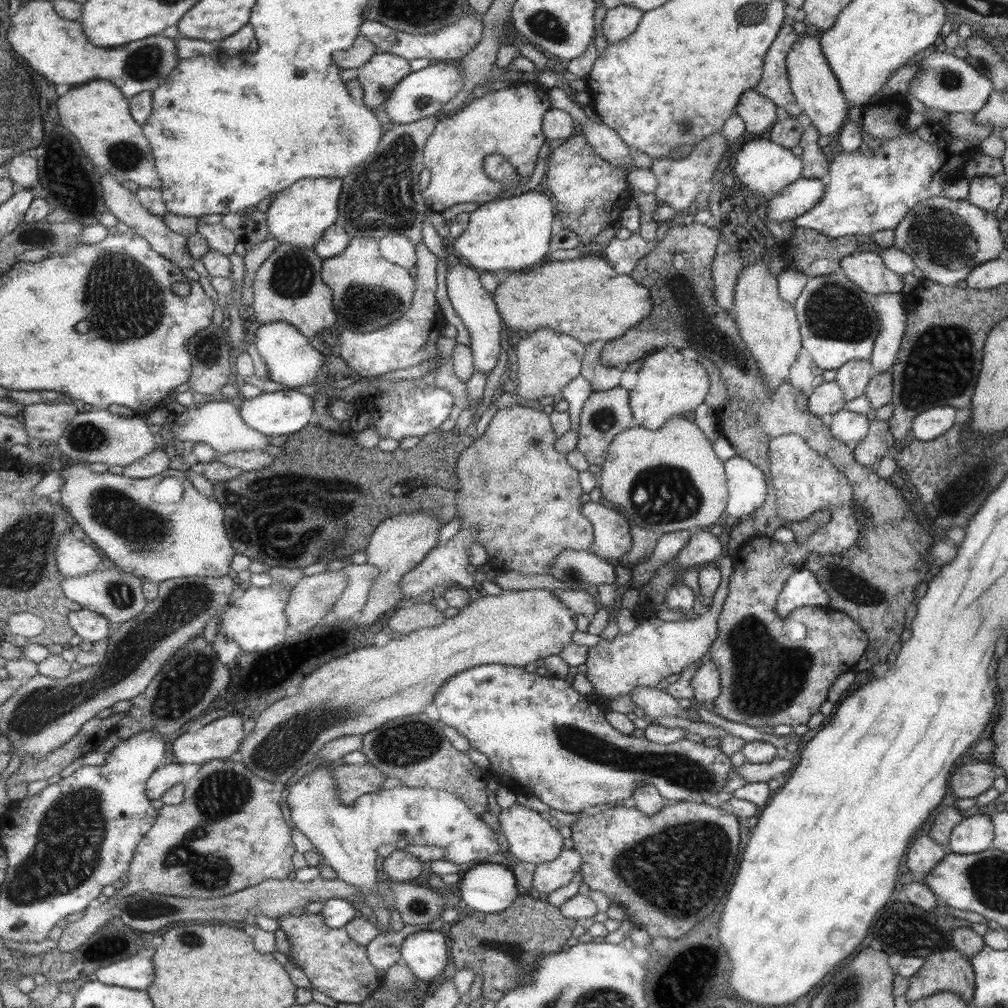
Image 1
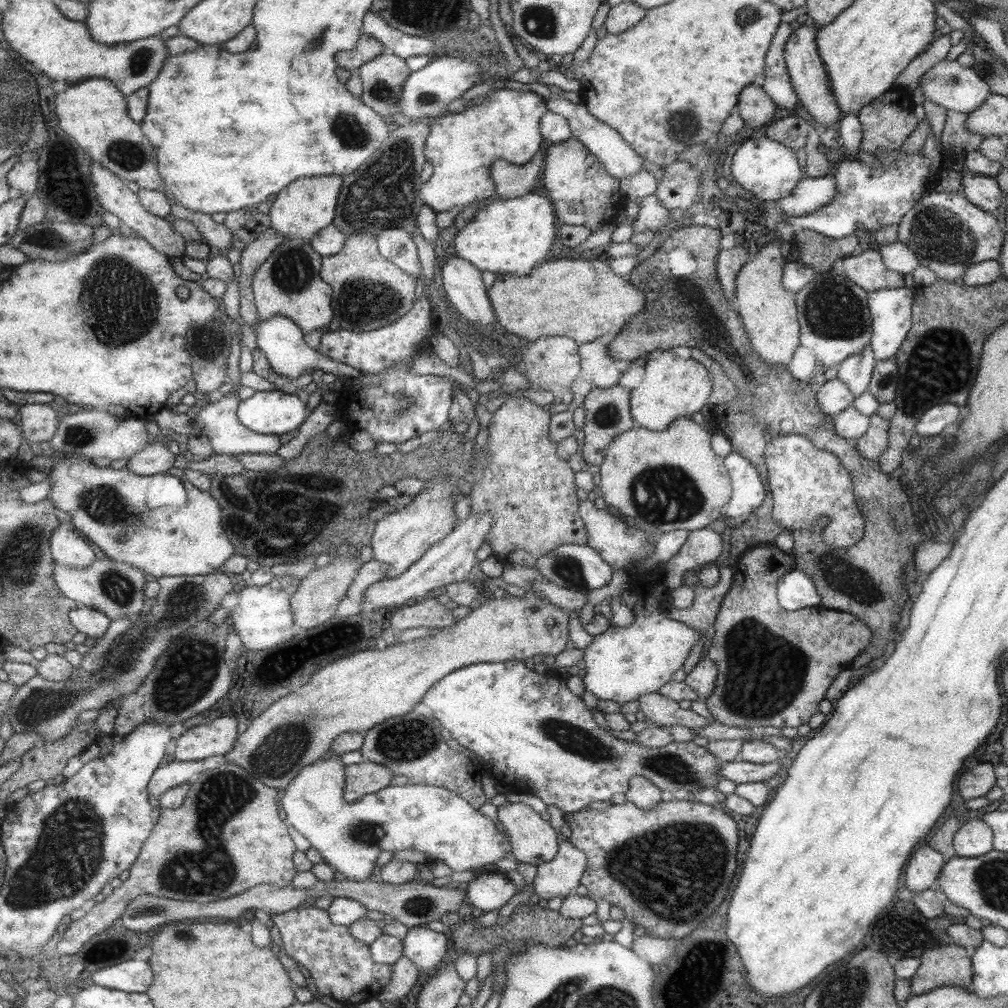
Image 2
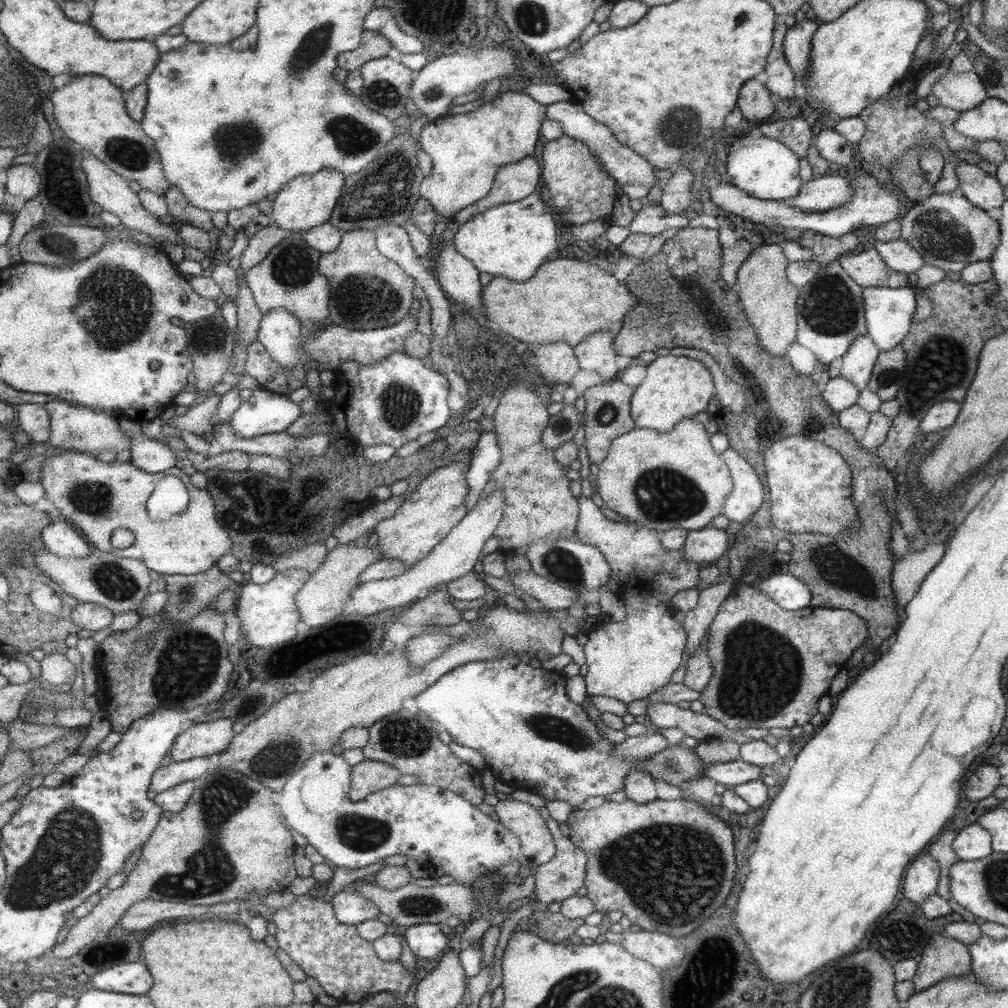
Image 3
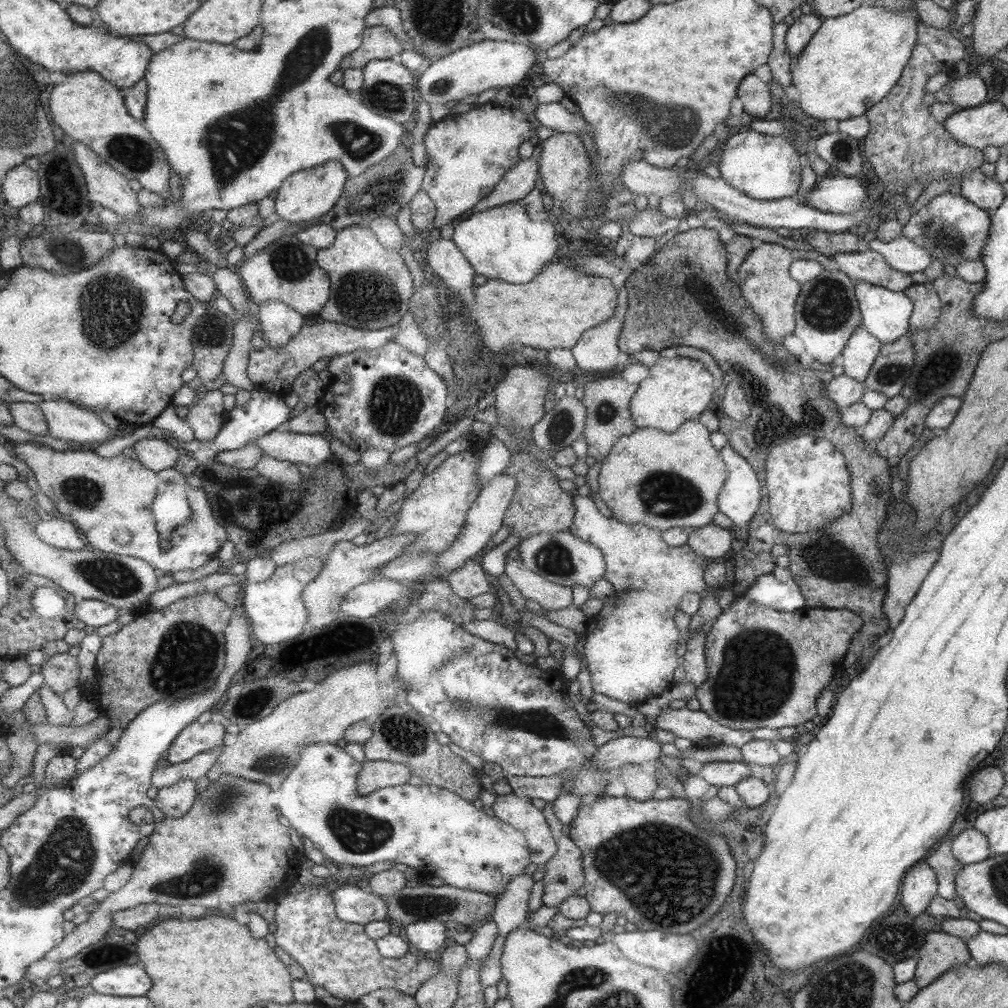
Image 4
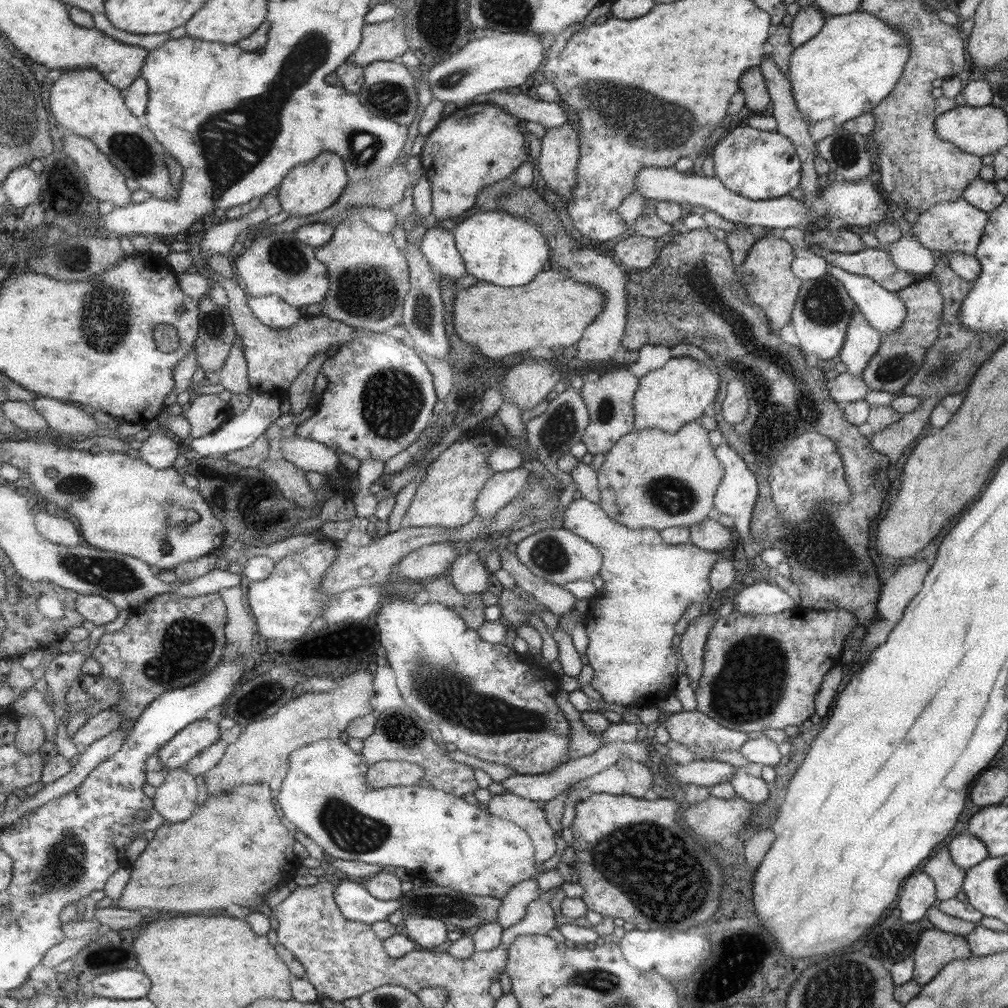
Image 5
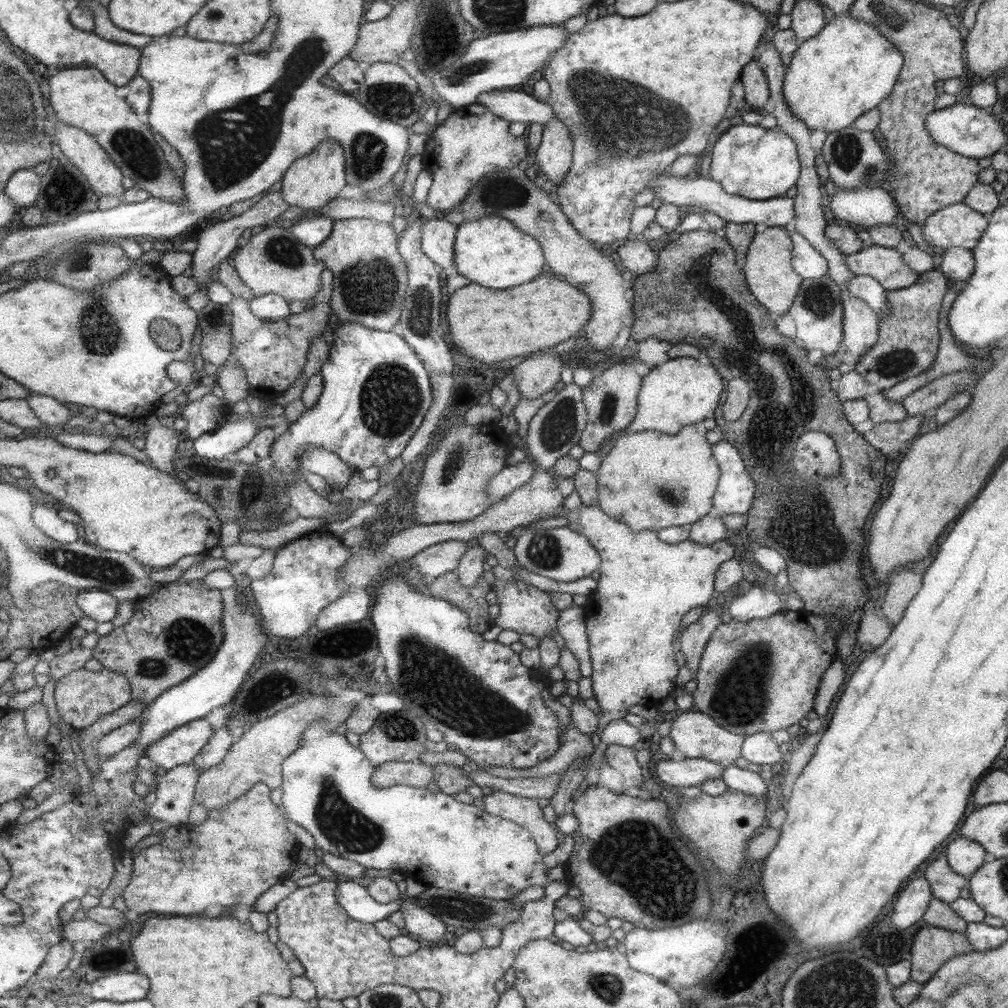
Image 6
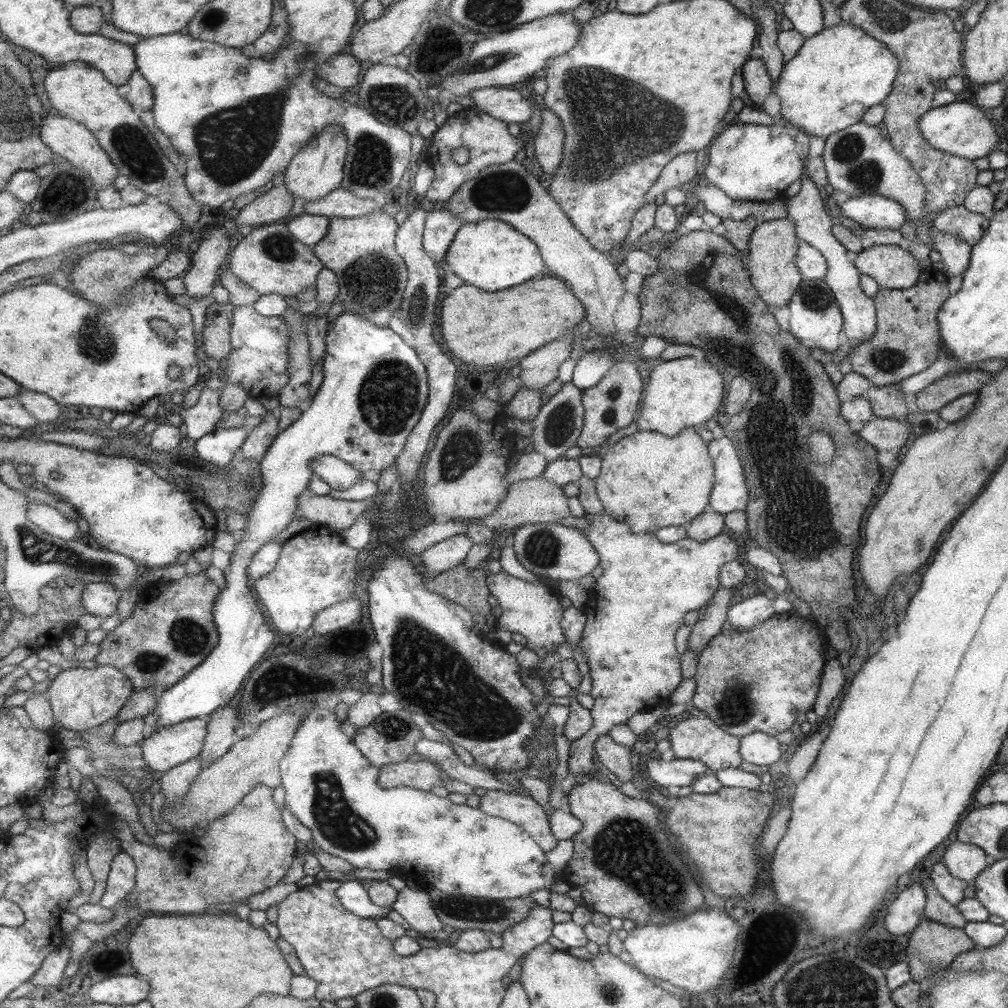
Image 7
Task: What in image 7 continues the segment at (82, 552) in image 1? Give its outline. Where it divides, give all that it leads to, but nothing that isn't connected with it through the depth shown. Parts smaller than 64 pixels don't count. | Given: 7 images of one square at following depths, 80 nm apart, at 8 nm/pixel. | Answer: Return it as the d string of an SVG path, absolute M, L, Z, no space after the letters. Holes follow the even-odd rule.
M31 499L26 510L28 510L29 519L53 536L73 541L79 532L79 524L76 521L65 518L59 510L50 505L40 504Z

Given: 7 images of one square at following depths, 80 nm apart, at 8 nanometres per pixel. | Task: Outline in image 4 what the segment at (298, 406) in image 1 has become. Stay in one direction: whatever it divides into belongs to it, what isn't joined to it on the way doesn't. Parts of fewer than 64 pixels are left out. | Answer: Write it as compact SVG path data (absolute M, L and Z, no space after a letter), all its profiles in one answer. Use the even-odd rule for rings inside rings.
M255 390L246 406L237 407L227 414L227 422L213 441L205 442L195 439L187 444L187 451L193 453L197 452L199 448L209 448L219 454L226 450L242 450L247 444L257 440L259 437L268 435L270 432L277 430L277 428L283 428L283 423L285 426L285 421L287 422L287 419L289 419L291 411L289 406L285 404L283 396L271 393L268 390Z

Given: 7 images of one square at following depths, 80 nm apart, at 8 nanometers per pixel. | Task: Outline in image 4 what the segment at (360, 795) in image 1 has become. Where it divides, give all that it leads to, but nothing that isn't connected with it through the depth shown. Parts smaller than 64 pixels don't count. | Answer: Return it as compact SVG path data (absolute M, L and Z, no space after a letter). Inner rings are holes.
M366 760L361 766L357 784L359 792L367 796L377 791L405 785L411 776L415 775L407 764Z

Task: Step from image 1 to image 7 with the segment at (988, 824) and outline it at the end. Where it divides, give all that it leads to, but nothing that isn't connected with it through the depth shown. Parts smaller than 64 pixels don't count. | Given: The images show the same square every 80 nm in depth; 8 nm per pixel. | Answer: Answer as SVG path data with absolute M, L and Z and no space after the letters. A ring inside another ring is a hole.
M955 842L942 854L942 863L952 878L973 884L987 865L983 849L975 844Z

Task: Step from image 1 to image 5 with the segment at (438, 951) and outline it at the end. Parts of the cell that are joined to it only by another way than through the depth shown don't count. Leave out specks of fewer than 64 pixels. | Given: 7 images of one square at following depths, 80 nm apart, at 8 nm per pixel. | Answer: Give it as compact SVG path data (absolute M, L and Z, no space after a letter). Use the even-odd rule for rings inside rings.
M411 913L405 918L405 925L410 938L422 948L435 950L441 948L441 944L449 943L446 922Z

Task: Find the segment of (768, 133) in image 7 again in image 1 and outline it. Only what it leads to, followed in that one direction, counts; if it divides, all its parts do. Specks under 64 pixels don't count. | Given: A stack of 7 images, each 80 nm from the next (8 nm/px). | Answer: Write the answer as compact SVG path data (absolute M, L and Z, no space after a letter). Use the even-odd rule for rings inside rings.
M760 137L745 142L737 150L732 175L738 186L746 191L757 192L761 198L769 201L778 196L782 188L799 178L799 174L802 174L801 161L795 158L789 150L785 150L785 147Z

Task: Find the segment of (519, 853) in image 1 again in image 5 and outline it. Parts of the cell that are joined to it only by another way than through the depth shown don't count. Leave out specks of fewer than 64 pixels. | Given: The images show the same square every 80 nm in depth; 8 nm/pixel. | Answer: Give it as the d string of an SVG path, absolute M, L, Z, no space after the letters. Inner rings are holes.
M513 793L497 794L489 801L488 812L521 825L536 845L539 863L557 854L556 830L549 824L544 809L541 810L533 800L521 798Z

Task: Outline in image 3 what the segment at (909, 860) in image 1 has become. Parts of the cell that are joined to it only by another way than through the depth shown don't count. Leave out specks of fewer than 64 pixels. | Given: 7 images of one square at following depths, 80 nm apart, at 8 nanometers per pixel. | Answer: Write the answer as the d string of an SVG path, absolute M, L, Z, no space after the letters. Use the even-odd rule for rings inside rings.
M928 853L914 858L909 864L908 872L905 872L899 898L907 899L914 906L920 908L920 904L923 904L926 896L936 891L938 878L938 864L932 860Z

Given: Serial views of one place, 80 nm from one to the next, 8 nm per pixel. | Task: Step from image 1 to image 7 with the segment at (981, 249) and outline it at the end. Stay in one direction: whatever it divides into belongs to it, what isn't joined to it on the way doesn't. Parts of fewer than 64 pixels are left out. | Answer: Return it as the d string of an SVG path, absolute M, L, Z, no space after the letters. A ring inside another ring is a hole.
M963 205L943 209L932 220L929 230L947 233L963 239L973 246L985 234L988 228L988 216L969 212Z

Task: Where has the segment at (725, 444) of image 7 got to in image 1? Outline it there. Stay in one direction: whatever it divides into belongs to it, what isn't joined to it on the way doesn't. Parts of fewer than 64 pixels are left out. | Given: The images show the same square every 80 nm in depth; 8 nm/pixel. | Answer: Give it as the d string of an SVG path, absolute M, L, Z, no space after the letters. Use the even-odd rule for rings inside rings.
M733 455L724 461L727 476L728 504L725 514L741 519L750 515L767 498L767 479L752 461Z

